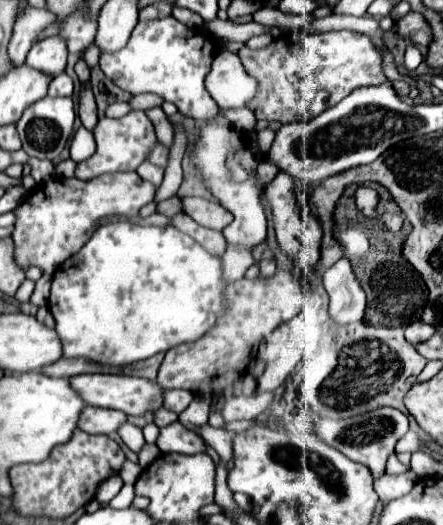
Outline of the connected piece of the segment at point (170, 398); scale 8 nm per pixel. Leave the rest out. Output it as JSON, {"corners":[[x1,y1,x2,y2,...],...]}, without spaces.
{"corners":[[165,390,165,408,175,412,175,414,181,414,193,400,193,394,191,392,177,392,177,390]]}

